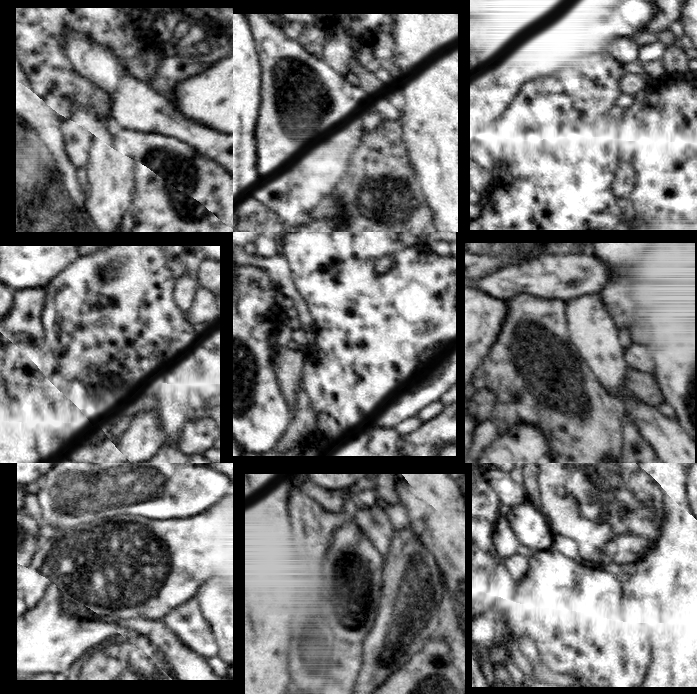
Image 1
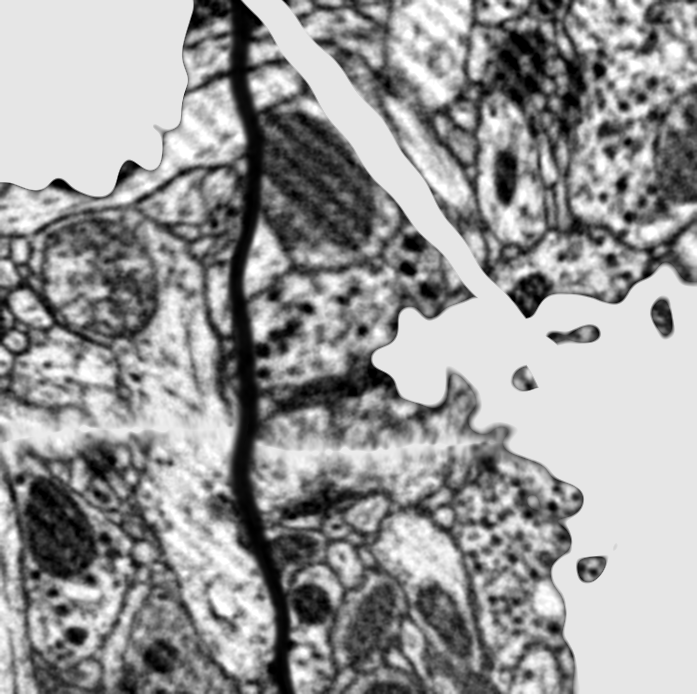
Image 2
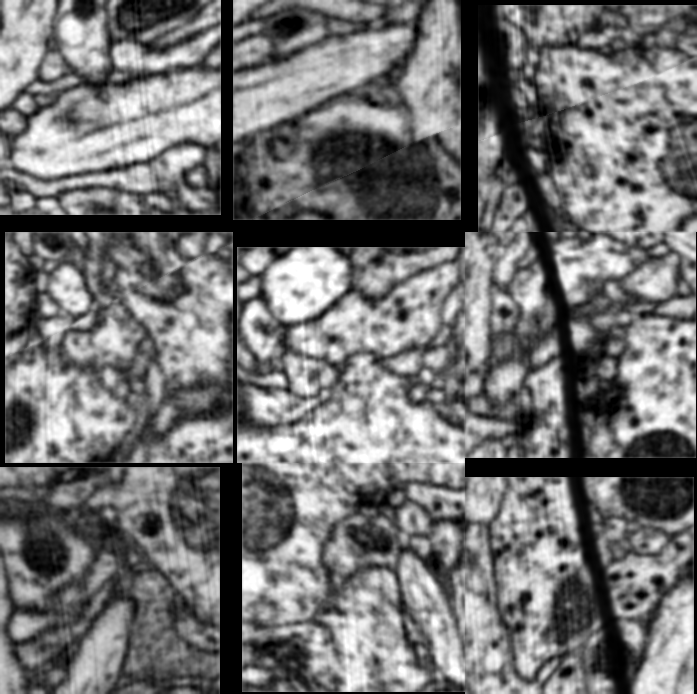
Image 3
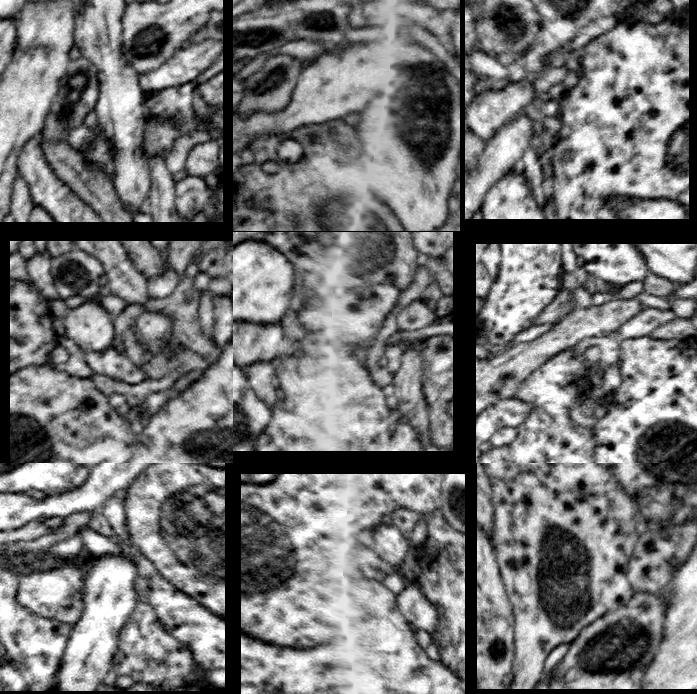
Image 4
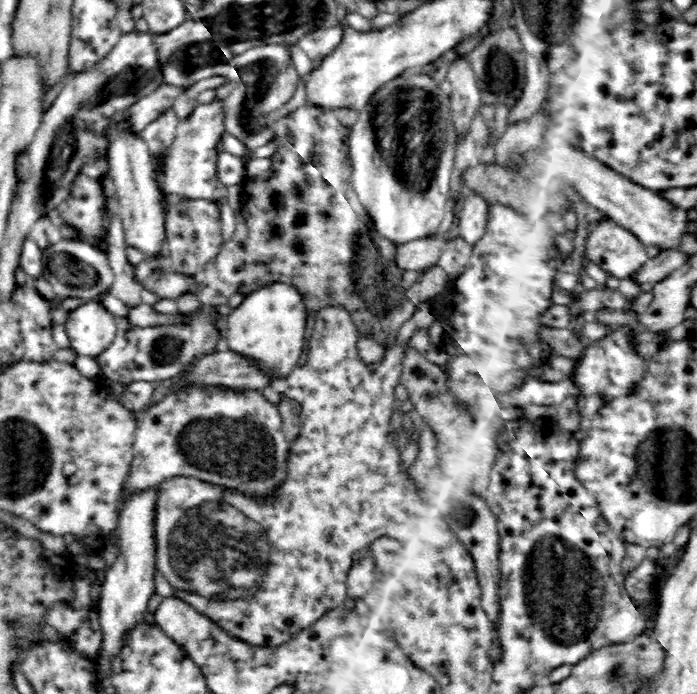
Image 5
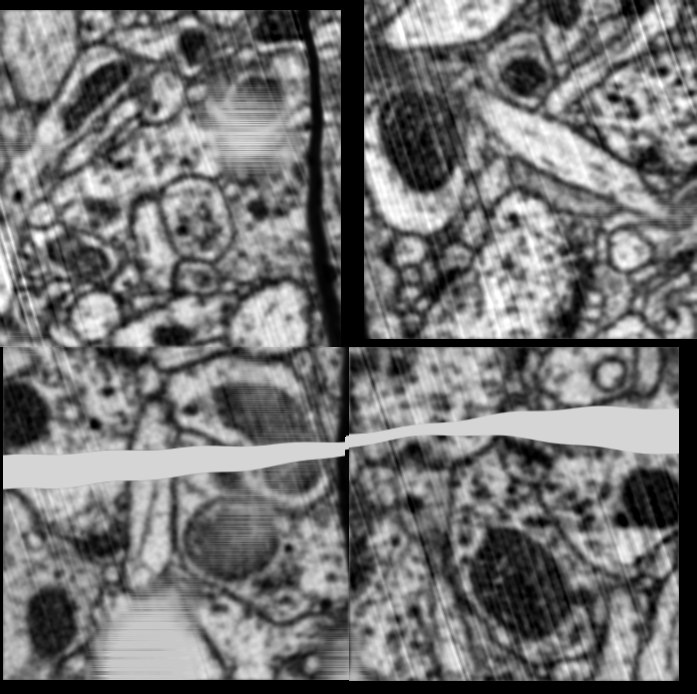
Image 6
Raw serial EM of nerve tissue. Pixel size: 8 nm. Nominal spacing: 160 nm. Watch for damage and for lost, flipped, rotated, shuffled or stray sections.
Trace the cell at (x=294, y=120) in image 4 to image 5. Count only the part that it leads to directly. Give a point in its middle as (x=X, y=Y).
(x=363, y=62)

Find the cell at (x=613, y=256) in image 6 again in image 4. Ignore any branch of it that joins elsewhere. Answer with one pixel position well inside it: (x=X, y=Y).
(x=659, y=108)

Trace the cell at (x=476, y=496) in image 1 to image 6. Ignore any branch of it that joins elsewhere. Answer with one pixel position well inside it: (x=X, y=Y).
(x=29, y=314)

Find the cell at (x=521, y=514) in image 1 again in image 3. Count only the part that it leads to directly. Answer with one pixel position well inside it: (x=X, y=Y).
(x=66, y=282)

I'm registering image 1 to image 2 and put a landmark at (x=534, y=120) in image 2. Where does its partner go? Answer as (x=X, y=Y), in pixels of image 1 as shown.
(x=266, y=358)

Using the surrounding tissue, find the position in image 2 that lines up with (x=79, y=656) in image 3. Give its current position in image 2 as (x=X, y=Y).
(x=90, y=652)

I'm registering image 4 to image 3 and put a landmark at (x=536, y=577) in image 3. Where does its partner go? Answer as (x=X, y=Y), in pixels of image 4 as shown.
(x=526, y=550)

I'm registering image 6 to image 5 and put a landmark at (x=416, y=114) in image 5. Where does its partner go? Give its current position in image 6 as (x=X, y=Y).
(x=432, y=91)

